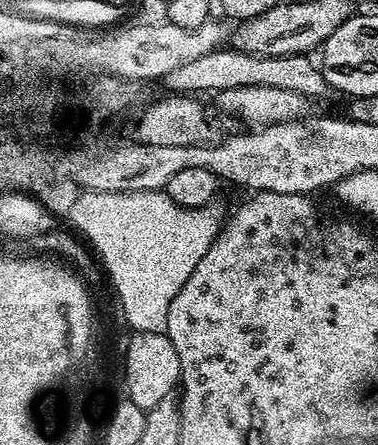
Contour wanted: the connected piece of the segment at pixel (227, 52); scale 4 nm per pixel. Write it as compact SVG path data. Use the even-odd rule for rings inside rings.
M231 46L222 50L203 54L203 58L195 58L195 62L183 62L167 74L163 81L181 94L216 94L235 87L271 86L280 90L293 90L297 94L318 98L330 95L331 89L325 80L325 74L316 63L309 61L308 55L300 56L256 56L250 52L238 52Z

